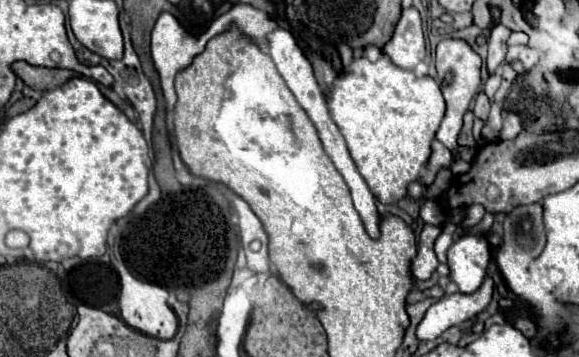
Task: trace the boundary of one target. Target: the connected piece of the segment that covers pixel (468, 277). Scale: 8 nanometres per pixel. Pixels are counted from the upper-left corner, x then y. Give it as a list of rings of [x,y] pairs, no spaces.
[[[462,235],[448,249],[450,279],[462,293],[474,293],[484,277],[490,263],[490,245],[484,235]]]

